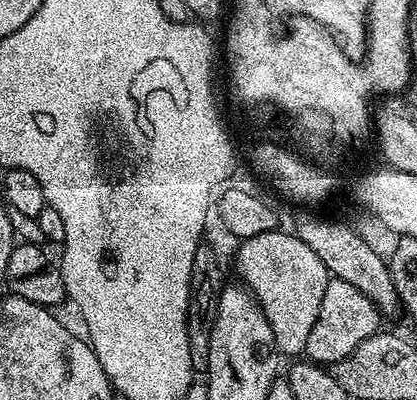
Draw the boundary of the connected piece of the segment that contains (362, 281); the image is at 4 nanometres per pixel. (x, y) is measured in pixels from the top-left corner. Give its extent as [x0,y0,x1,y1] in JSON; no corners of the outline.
[294,211,401,319]

